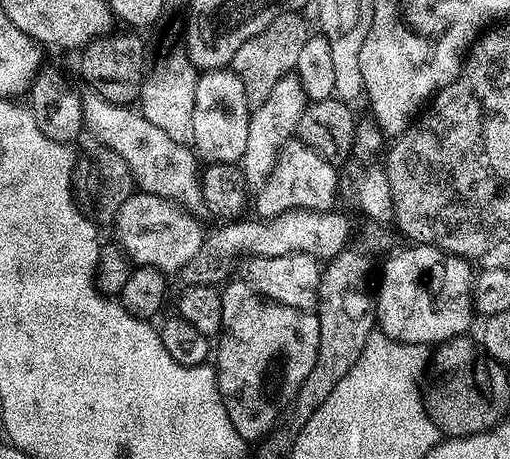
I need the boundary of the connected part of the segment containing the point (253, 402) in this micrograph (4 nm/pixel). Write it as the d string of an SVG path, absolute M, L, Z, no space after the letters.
M242 281L228 282L222 288L221 294L221 325L223 327L219 330L217 346L213 351L215 380L225 409L229 413L229 421L233 421L233 429L237 429L237 433L244 441L252 441L251 439L259 441L273 429L278 414L294 401L302 382L312 372L313 365L317 365L319 316L266 299Z

